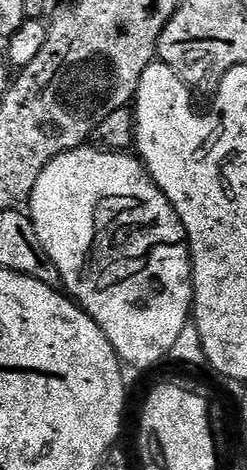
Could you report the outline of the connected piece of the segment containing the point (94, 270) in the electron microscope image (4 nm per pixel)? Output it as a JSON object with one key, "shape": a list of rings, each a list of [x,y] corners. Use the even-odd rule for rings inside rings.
{"shape":[[[85,145],[76,147],[72,151],[62,153],[42,169],[42,177],[38,177],[38,185],[34,185],[32,198],[26,204],[27,214],[32,220],[34,229],[38,229],[38,241],[42,241],[46,253],[50,253],[50,261],[58,265],[58,273],[63,290],[75,302],[79,303],[81,309],[95,321],[106,333],[110,345],[114,345],[116,356],[119,357],[121,364],[129,368],[137,367],[144,371],[147,367],[156,367],[165,358],[171,356],[176,340],[182,334],[184,326],[190,323],[192,314],[192,255],[188,251],[188,234],[184,232],[182,221],[174,209],[174,205],[158,189],[158,185],[153,181],[147,169],[135,154],[123,151],[101,151],[95,145]]]}

